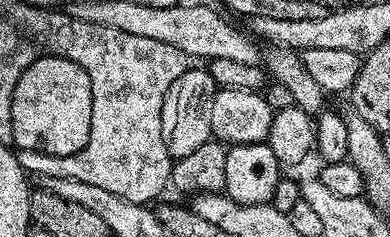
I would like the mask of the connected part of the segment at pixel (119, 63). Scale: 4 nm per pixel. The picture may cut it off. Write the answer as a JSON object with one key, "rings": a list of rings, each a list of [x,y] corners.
{"rings":[[[99,25],[93,28],[93,32],[89,32],[89,36],[85,36],[85,40],[77,40],[77,44],[73,44],[73,56],[77,56],[77,63],[81,64],[93,79],[93,130],[90,134],[89,144],[78,153],[81,157],[81,164],[89,164],[89,168],[85,168],[85,172],[89,172],[89,176],[93,176],[93,180],[105,180],[105,184],[101,184],[100,187],[102,190],[111,190],[111,194],[119,194],[119,198],[130,200],[136,204],[148,205],[153,202],[149,200],[155,199],[165,187],[168,189],[171,184],[170,176],[175,160],[169,156],[168,144],[163,136],[163,104],[172,84],[187,69],[185,53],[177,56],[180,50],[177,49],[173,52],[174,49],[175,46],[167,46],[167,42],[155,42],[155,38],[138,38],[136,34],[127,34],[123,30]]]}

